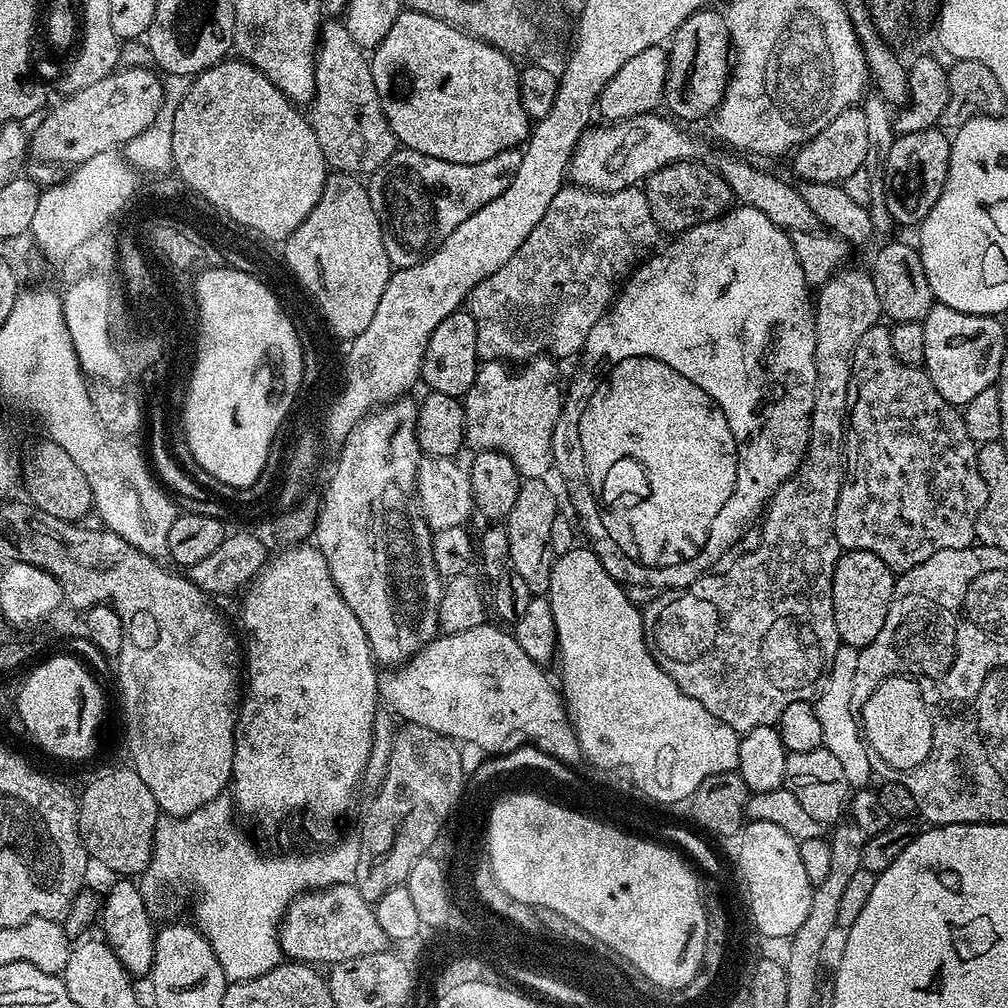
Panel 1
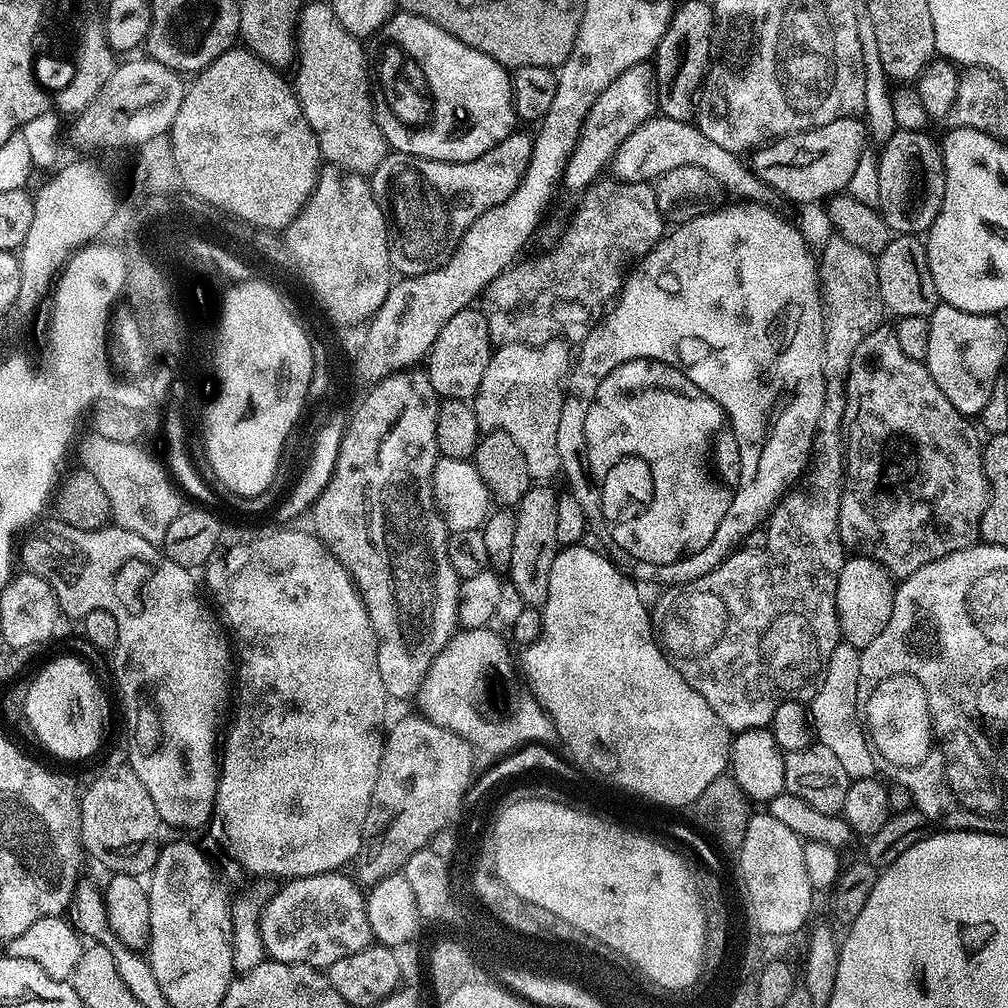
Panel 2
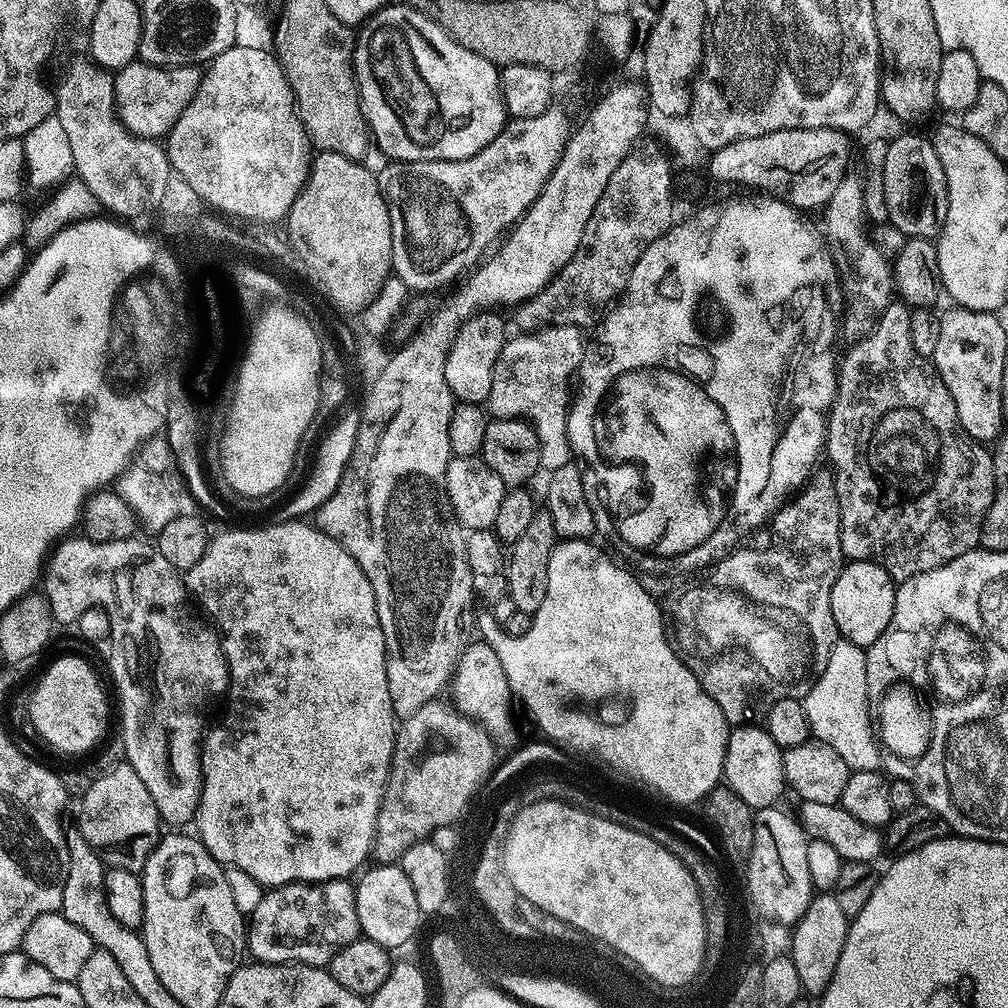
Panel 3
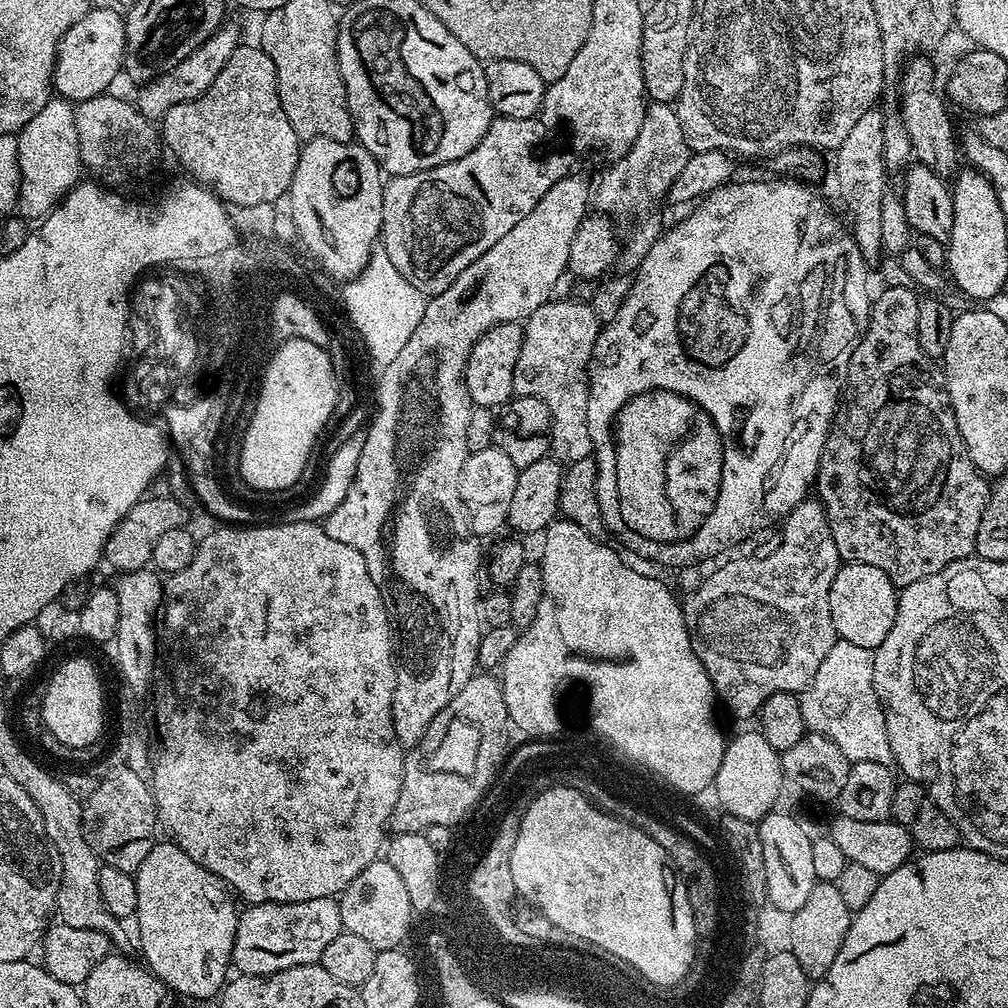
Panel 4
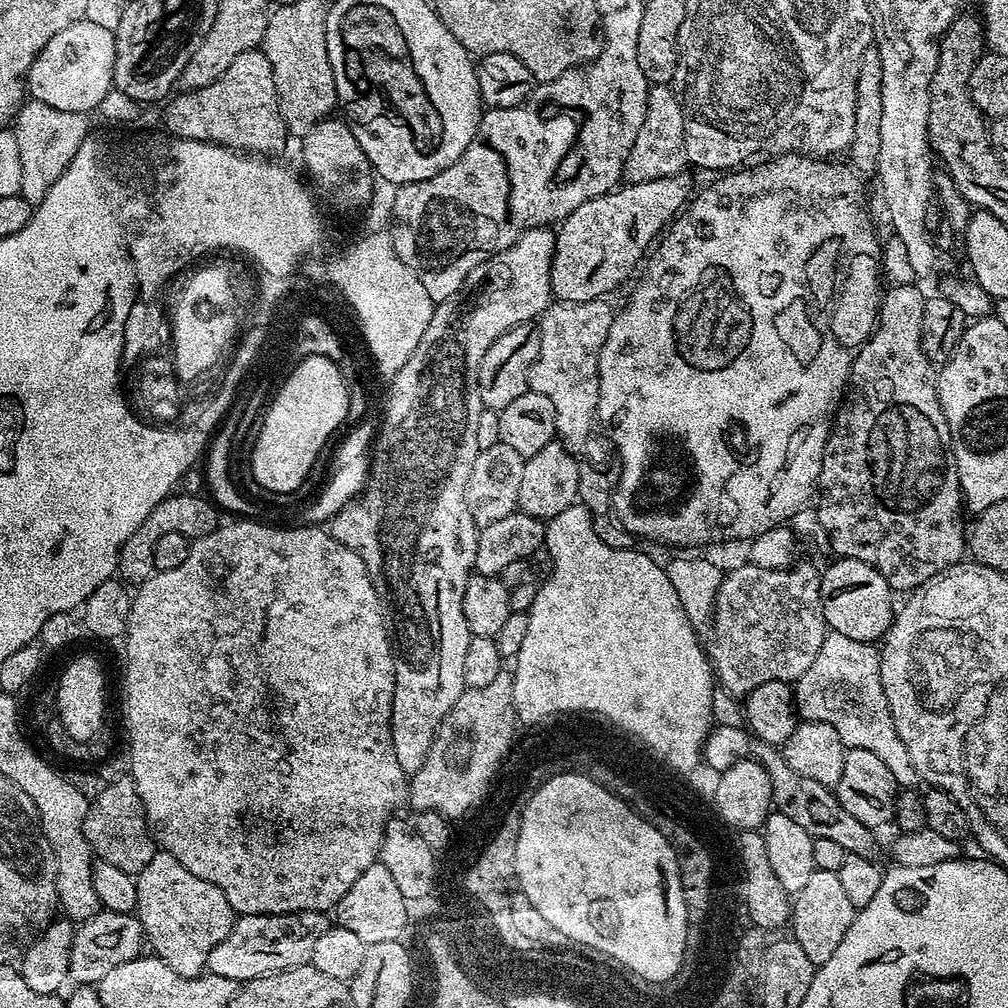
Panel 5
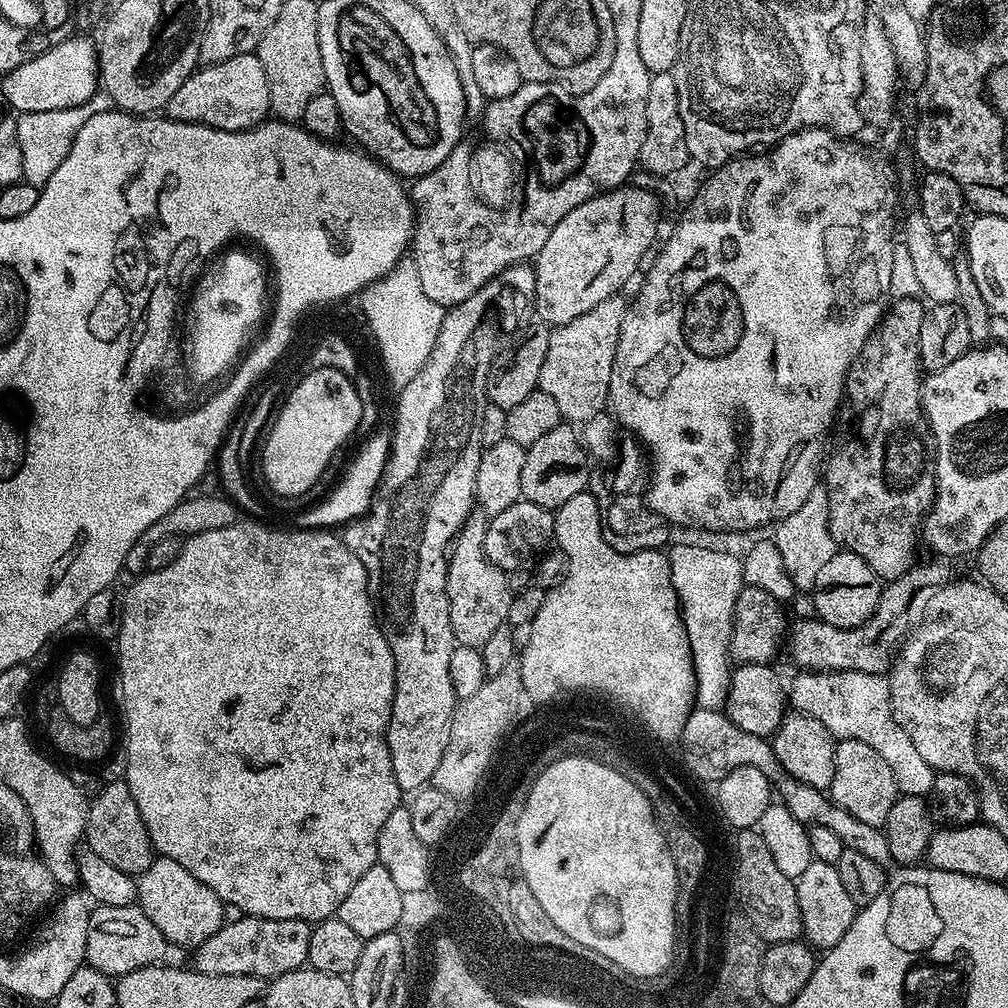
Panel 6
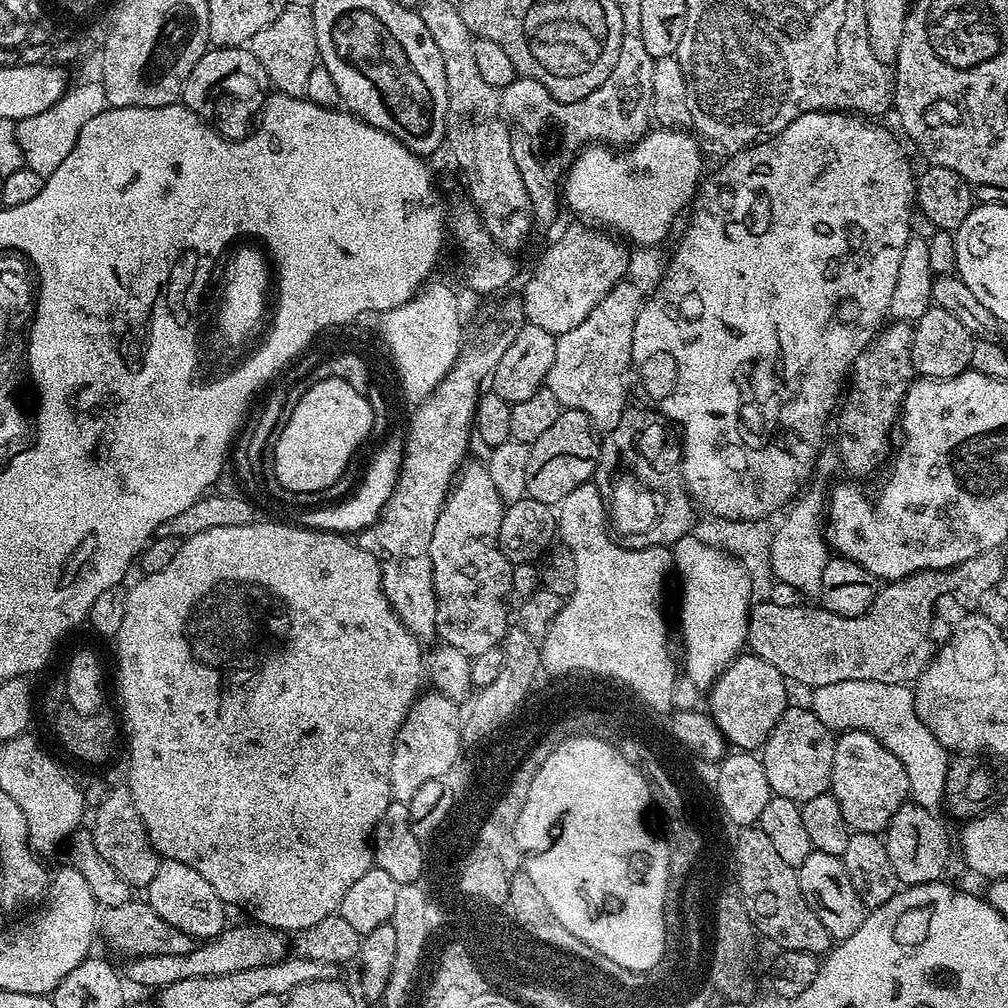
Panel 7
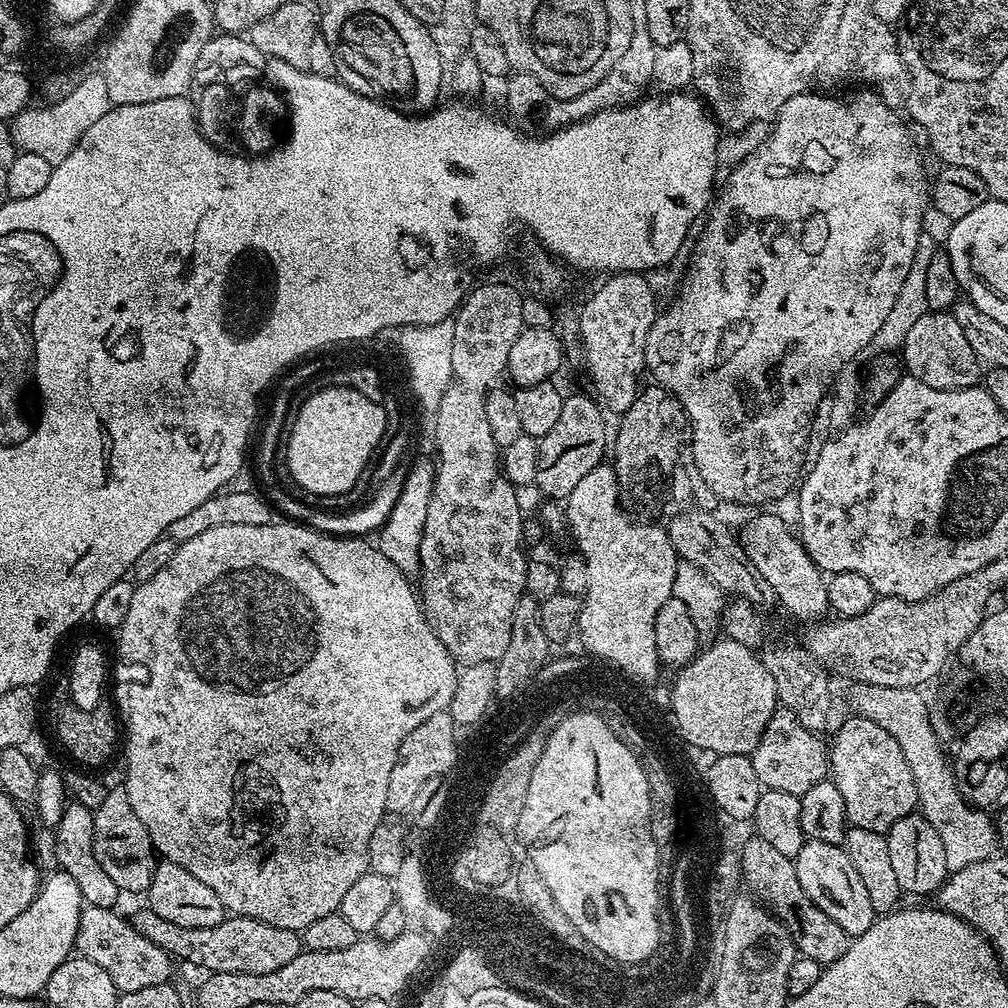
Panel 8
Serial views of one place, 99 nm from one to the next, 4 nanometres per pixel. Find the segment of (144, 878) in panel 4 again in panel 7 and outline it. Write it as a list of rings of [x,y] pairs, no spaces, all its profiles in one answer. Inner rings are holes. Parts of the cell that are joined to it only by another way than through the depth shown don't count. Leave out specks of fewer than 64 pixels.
[[[161,859],[154,879],[148,883],[146,903],[152,907],[154,914],[158,914],[158,918],[162,918],[162,922],[178,926],[182,934],[190,934],[200,942],[211,940],[226,927],[226,905],[218,898],[218,894],[214,894],[214,886],[210,886],[210,882],[206,882],[206,878],[198,874],[198,870],[177,860]]]

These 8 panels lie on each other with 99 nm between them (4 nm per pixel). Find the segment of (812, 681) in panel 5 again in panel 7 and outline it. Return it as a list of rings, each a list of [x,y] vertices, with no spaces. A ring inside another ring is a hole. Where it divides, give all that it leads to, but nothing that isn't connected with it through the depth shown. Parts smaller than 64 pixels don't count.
[[[873,680],[834,682],[811,693],[810,707],[812,713],[822,718],[822,722],[833,733],[862,730],[878,738],[878,742],[882,742],[882,746],[886,746],[886,750],[890,750],[890,754],[894,754],[894,758],[902,762],[902,770],[906,770],[908,779],[911,803],[936,810],[941,807],[944,798],[950,753],[930,734],[930,730],[926,730],[926,726],[918,718],[912,693],[913,689],[906,684]]]

